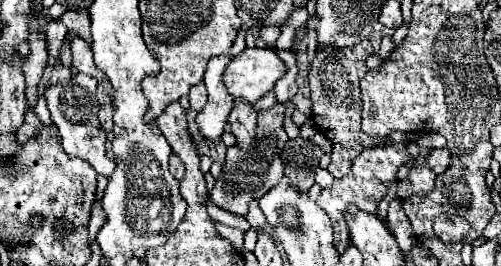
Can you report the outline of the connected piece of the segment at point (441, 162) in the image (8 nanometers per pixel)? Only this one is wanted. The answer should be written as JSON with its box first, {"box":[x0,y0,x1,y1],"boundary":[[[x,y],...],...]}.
{"box":[426,148,450,174],"boundary":[[[434,148],[430,150],[430,154],[426,156],[426,166],[434,172],[434,174],[442,174],[448,168],[450,162],[450,152],[446,148]]]}

